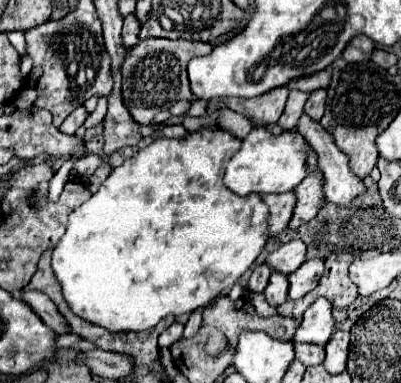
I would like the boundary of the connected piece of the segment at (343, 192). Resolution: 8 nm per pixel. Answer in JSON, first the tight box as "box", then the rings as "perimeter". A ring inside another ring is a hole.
{"box":[297,112,367,206],"perimeter":[[[303,112],[297,130],[299,130],[303,136],[307,136],[307,140],[311,142],[311,146],[313,146],[313,150],[315,150],[315,154],[317,154],[317,160],[319,160],[317,166],[319,166],[319,170],[321,170],[323,176],[325,176],[325,196],[327,196],[327,202],[333,202],[333,204],[337,204],[337,206],[349,206],[353,198],[363,196],[363,194],[367,192],[367,186],[365,186],[363,178],[359,178],[357,174],[353,174],[353,170],[349,168],[349,156],[347,156],[341,148],[337,148],[333,134],[331,134],[329,130],[325,130],[319,120],[313,120],[311,116],[307,116],[307,114]]]}

